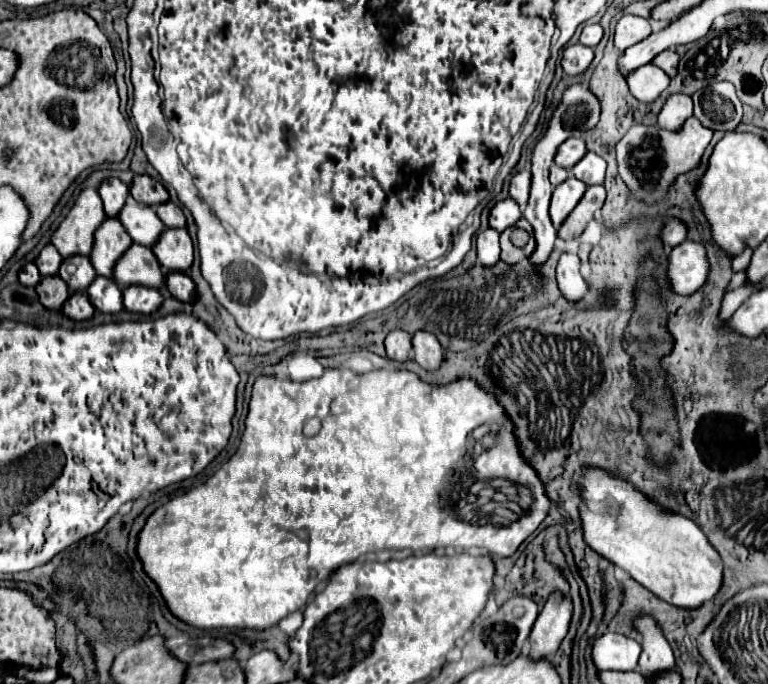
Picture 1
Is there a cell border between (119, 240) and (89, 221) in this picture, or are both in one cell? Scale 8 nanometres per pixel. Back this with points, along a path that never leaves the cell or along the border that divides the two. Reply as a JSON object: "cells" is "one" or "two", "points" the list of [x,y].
{"cells":"two","points":[[90,257],[91,252],[94,250],[95,232],[97,232],[97,230],[103,225],[103,222],[106,221],[108,217]]}

